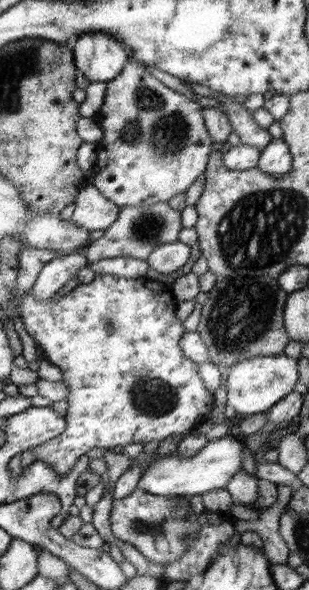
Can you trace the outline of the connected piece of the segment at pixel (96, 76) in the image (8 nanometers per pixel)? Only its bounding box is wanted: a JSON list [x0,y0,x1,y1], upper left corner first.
[72,32,129,82]

